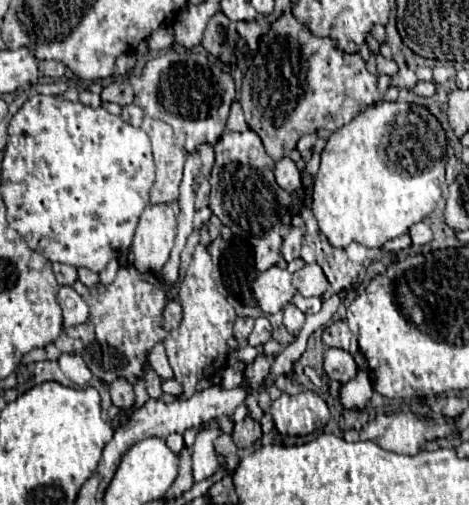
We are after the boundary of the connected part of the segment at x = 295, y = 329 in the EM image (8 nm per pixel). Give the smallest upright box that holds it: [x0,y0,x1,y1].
[283,303,305,336]

